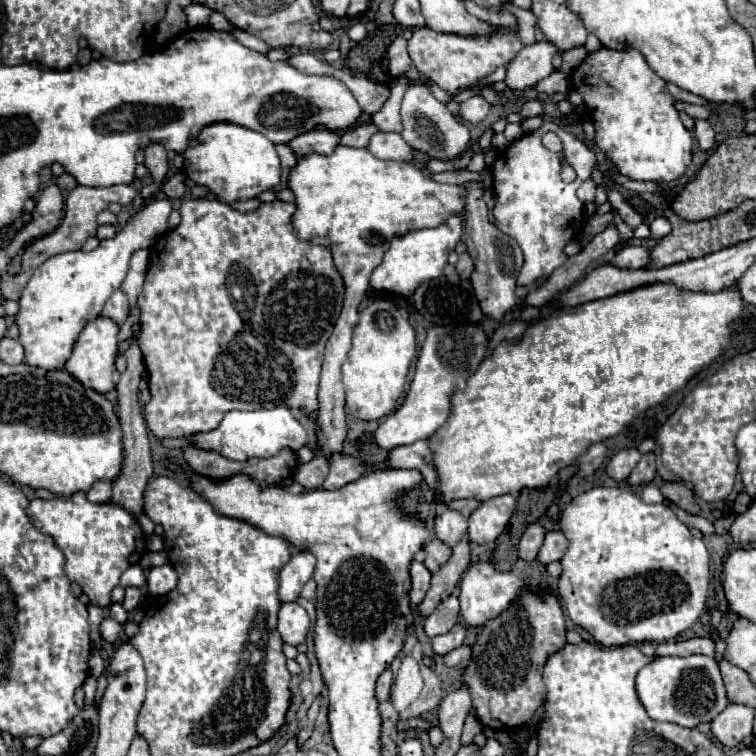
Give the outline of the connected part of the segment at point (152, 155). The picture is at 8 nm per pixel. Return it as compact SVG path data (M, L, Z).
M152 143L146 147L144 151L146 161L144 165L148 167L150 175L154 177L154 181L164 181L166 173L168 173L168 161L166 161L166 149L158 143Z

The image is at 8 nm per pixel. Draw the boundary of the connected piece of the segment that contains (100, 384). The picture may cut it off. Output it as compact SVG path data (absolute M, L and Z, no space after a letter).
M96 317L78 335L78 339L72 347L72 355L66 361L64 369L68 373L72 373L84 387L96 389L98 393L106 393L106 391L114 389L112 371L114 371L114 355L118 349L118 333L120 333L120 325L116 325L116 321L112 321L108 317Z

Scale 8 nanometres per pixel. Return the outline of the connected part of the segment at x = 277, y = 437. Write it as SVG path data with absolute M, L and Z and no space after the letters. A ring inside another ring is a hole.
M274 407L274 409L258 409L258 411L228 411L222 423L210 433L196 433L190 435L192 445L202 449L212 449L222 453L234 461L246 461L250 457L272 457L280 449L298 451L306 445L306 431L298 419L292 417L288 407Z

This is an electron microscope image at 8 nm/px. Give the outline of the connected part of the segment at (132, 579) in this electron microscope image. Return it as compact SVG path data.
M140 564L130 565L130 569L126 569L120 577L120 585L122 587L142 587L146 583L146 575Z

